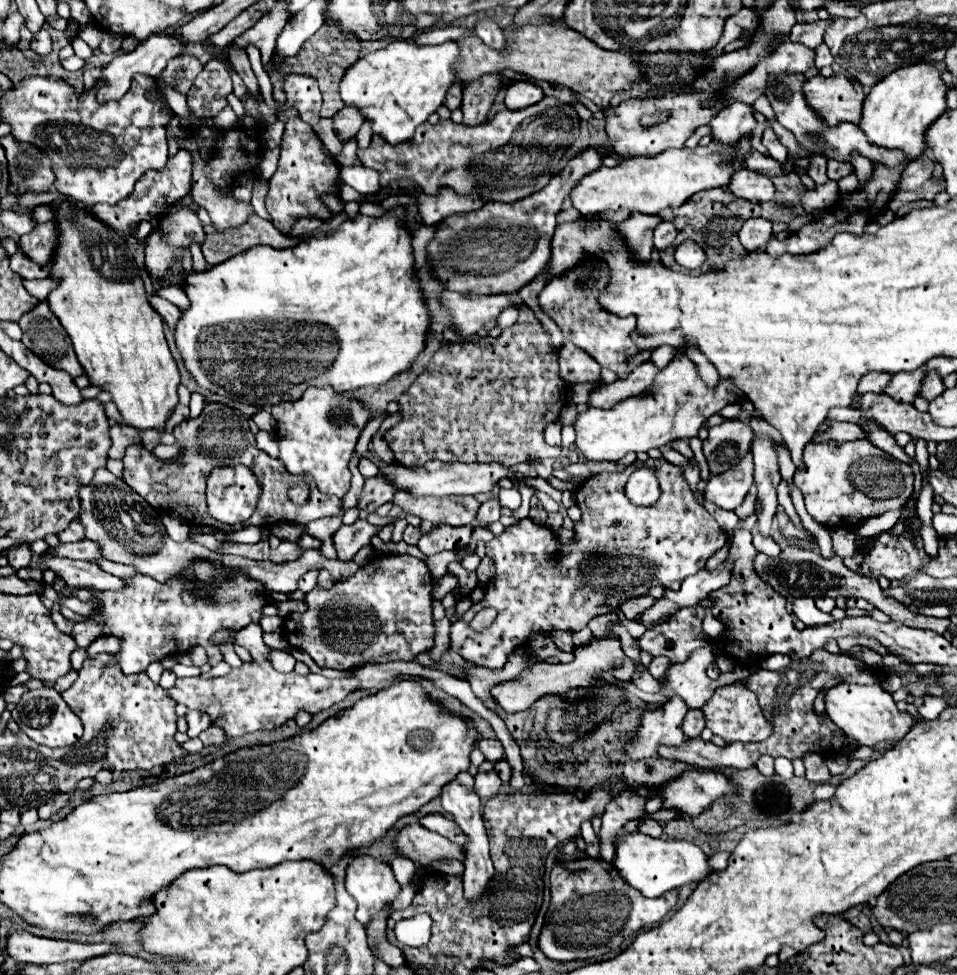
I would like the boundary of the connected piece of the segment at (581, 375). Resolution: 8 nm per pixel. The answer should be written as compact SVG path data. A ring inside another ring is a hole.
M572 342L560 348L560 374L568 384L576 382L602 382L600 364L594 362L586 352L582 352Z

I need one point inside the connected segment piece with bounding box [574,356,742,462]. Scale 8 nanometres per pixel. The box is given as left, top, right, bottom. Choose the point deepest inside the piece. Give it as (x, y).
(680, 402)

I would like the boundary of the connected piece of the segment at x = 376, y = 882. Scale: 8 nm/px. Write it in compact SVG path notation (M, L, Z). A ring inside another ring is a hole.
M358 856L346 870L346 890L358 902L356 920L370 922L370 918L390 906L400 894L400 884L394 880L392 868L370 856Z

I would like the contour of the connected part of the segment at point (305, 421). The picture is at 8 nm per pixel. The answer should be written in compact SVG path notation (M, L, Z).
M308 388L300 400L280 402L272 406L276 418L276 436L280 442L280 460L294 476L312 476L322 494L342 498L350 488L350 460L362 428L370 420L370 408L332 388Z

